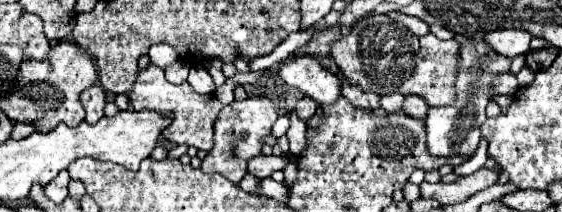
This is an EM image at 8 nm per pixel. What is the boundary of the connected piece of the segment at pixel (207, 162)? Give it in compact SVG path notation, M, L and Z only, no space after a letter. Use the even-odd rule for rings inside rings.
M265 96L247 98L243 102L231 102L229 106L223 106L219 112L219 118L215 122L215 146L213 150L203 158L201 170L203 172L217 172L229 178L231 182L241 180L247 174L247 162L261 154L261 138L269 136L271 126L277 120L277 110L273 108L273 102Z

